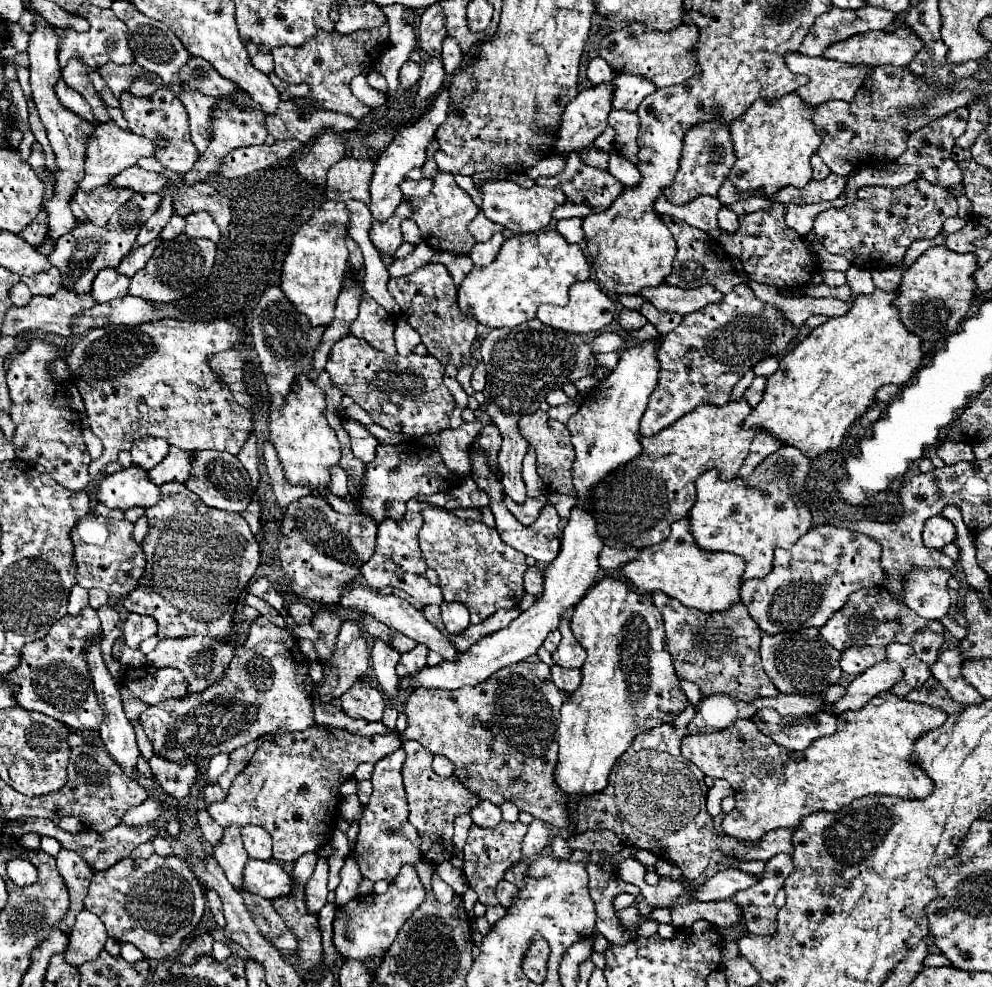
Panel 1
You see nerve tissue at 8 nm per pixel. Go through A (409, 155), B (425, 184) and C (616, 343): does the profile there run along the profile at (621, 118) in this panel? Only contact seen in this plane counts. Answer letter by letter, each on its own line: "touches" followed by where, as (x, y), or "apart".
A: apart
B: apart
C: apart

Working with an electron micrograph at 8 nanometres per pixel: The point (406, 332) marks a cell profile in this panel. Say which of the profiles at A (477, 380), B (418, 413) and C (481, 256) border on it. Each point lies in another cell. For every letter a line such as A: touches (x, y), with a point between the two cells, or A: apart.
A: apart
B: touches (404, 354)
C: apart

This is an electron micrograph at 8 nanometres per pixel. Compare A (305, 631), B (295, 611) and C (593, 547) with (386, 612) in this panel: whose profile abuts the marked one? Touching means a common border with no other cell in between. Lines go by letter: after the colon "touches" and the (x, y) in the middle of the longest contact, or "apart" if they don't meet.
A: apart
B: apart
C: touches (453, 660)

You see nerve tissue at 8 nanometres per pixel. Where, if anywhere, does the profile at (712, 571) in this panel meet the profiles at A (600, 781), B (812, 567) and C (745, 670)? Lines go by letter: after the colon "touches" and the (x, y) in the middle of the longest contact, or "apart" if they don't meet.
A: touches (632, 586)
B: touches (739, 592)
C: touches (692, 606)

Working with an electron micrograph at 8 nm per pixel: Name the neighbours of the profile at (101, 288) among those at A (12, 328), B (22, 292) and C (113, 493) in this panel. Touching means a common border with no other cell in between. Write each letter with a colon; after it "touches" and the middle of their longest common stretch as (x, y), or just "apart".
A: touches (92, 297)
B: apart
C: apart

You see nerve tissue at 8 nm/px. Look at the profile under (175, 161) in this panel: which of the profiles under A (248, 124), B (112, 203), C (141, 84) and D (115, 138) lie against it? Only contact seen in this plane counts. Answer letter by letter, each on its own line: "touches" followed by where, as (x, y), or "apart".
A: touches (193, 164)
B: apart
C: touches (142, 96)
D: touches (148, 139)

